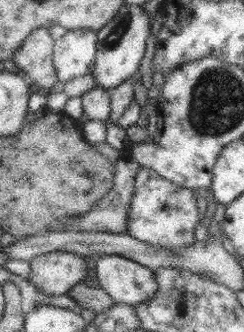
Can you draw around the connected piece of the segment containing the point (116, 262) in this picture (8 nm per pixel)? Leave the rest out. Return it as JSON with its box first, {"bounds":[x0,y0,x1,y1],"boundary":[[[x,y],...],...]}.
{"bounds":[93,255,159,306],"boundary":[[[121,255],[98,256],[94,272],[93,284],[101,285],[99,288],[105,290],[115,304],[137,306],[151,300],[159,290],[153,270]]]}

